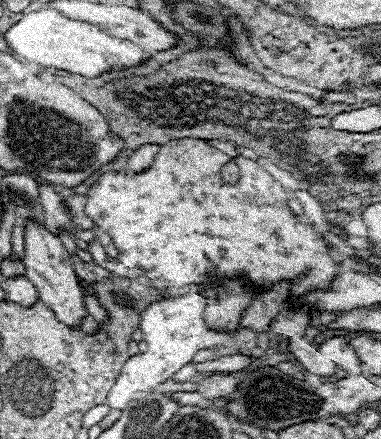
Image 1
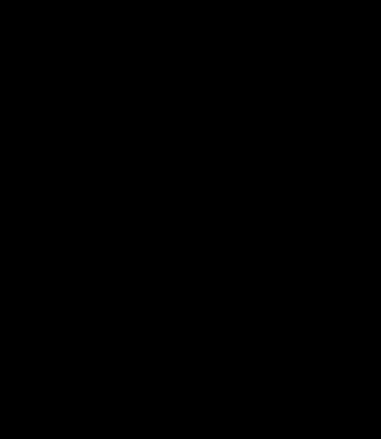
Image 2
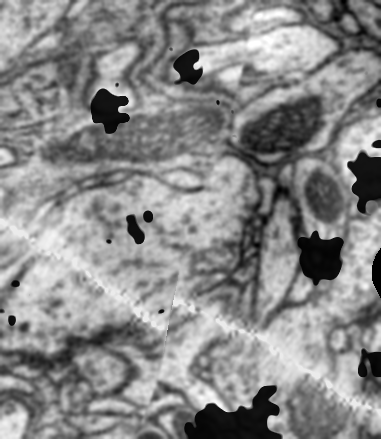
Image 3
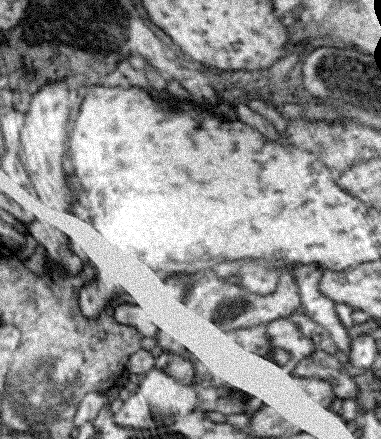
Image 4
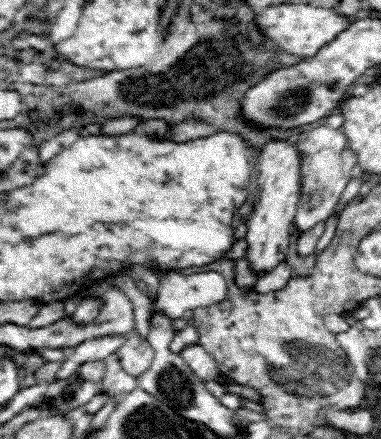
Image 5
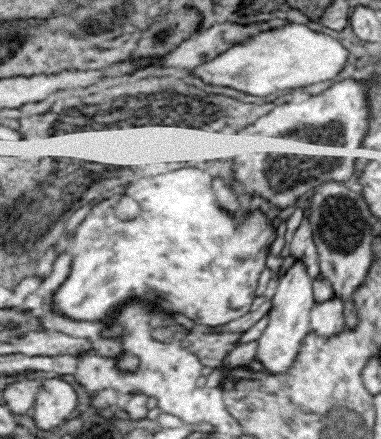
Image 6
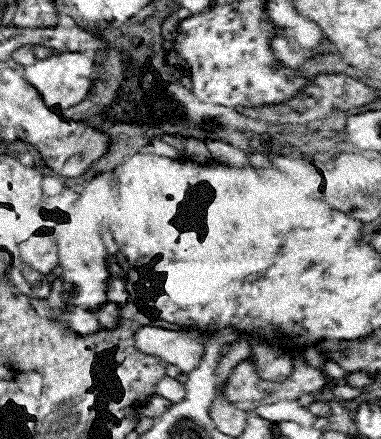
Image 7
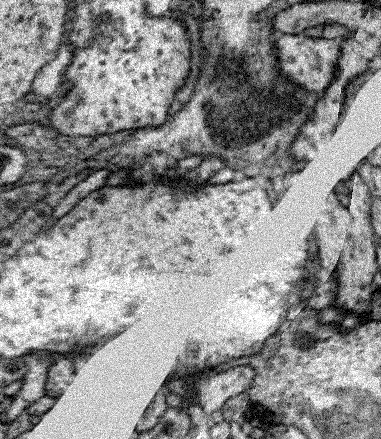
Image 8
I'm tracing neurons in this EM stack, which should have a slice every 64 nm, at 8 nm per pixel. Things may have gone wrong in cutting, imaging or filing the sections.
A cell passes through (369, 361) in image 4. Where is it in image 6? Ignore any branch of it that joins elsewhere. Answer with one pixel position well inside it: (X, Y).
(58, 398)

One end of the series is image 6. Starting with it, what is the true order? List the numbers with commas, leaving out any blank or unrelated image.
6, 1, 3, 5, 7, 8, 4

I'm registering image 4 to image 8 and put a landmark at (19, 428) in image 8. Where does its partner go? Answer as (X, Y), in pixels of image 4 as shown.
(330, 348)

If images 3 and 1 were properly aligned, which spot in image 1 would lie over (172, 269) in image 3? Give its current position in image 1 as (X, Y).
(168, 238)

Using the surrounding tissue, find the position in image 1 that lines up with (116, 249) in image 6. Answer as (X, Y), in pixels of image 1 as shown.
(242, 214)

